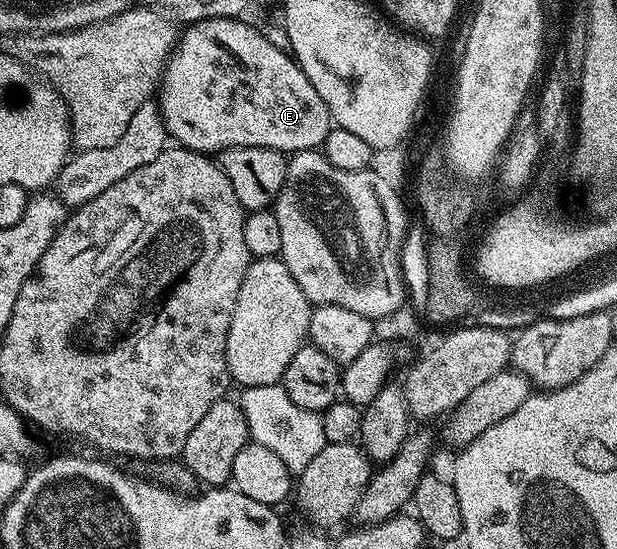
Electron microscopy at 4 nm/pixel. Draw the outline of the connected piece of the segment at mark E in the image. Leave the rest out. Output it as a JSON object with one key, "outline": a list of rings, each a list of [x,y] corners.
{"outline":[[[207,16],[204,20],[193,21],[189,25],[191,28],[177,37],[177,43],[169,55],[169,60],[166,61],[160,87],[156,92],[156,103],[162,111],[162,121],[166,127],[167,137],[175,145],[191,148],[194,152],[203,154],[221,154],[224,149],[236,146],[264,146],[283,154],[321,149],[324,138],[330,133],[332,127],[330,111],[328,106],[324,106],[324,98],[320,98],[320,94],[316,94],[316,86],[312,86],[312,82],[308,82],[304,70],[290,52],[276,50],[276,46],[272,46],[272,42],[268,42],[265,31],[257,32],[252,25],[245,24],[244,21],[245,19],[232,16]]]}

